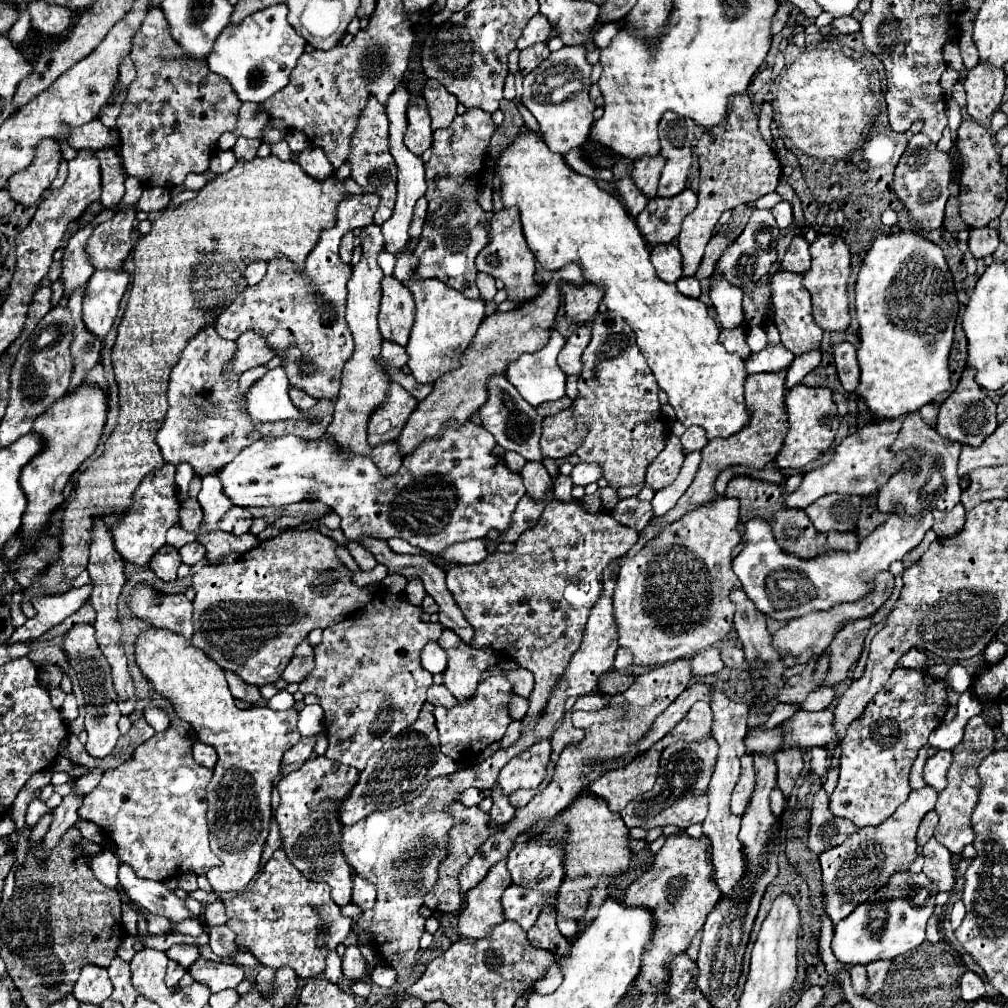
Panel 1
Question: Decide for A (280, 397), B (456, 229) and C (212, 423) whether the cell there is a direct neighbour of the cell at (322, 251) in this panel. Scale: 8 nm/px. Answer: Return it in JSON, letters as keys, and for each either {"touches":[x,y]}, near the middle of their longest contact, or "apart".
{"A":{"touches":[286,375]},"B":"apart","C":{"touches":[219,334]}}

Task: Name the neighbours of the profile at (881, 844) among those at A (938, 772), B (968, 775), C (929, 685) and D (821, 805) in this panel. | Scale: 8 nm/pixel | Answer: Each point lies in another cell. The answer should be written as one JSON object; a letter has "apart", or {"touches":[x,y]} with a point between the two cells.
{"A":{"touches":[932,788]},"B":{"touches":[935,801]},"C":{"touches":[888,816]},"D":{"touches":[839,844]}}

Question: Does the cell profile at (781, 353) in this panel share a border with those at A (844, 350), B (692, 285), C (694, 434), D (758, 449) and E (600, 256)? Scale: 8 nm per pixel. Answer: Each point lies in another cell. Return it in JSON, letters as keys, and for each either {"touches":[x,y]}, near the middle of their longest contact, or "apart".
{"A":"apart","B":"apart","C":"apart","D":{"touches":[766,372]},"E":{"touches":[744,367]}}

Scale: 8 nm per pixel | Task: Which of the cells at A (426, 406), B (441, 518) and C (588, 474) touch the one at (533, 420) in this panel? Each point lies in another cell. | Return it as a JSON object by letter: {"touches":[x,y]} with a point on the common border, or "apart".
{"A":{"touches":[486,387]},"B":{"touches":[489,432]},"C":"apart"}

